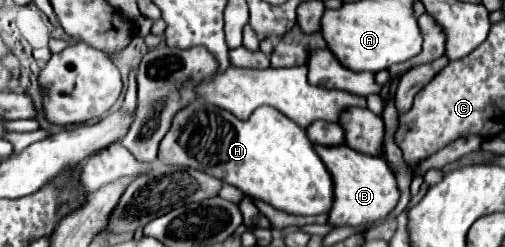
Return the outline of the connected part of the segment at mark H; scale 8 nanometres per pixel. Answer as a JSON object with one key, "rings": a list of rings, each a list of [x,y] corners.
{"rings":[[[198,99],[182,109],[160,143],[158,159],[170,165],[186,165],[210,173],[252,199],[266,201],[290,215],[330,213],[334,203],[334,181],[324,167],[306,129],[288,121],[272,107],[260,107],[248,121]]]}

